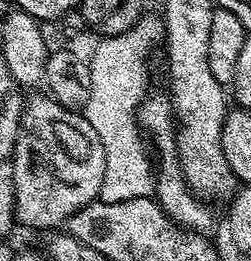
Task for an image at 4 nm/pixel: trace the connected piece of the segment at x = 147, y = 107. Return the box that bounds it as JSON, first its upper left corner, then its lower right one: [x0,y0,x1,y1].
[136,95,212,235]

